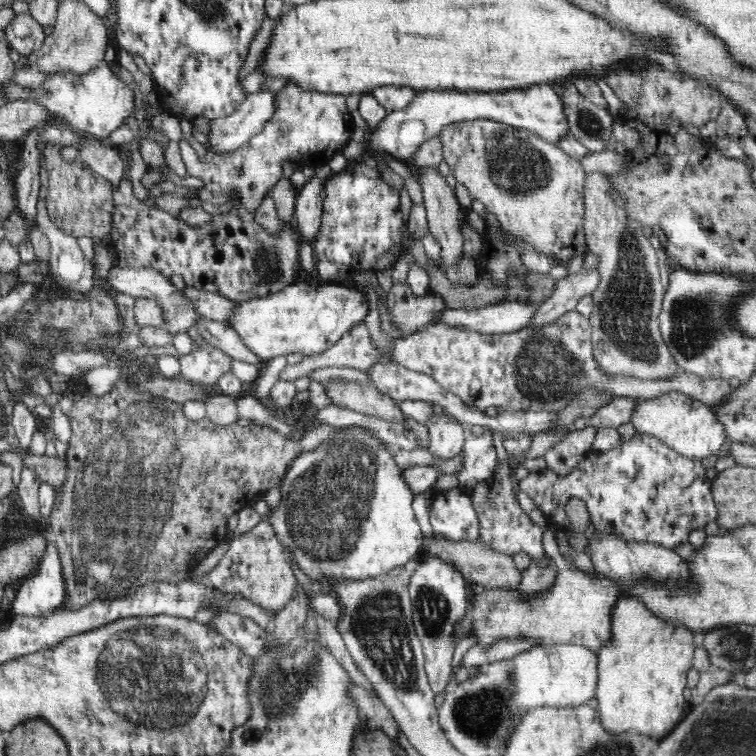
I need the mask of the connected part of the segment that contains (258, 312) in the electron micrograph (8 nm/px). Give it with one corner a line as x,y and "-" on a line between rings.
298,280
275,294
238,301
228,325
258,358
268,360
292,352
310,356
328,350
354,325
364,323
368,309
364,289
353,283

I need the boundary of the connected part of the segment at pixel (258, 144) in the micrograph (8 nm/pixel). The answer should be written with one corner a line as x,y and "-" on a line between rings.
287,84
276,92
275,111
264,128
234,153
215,154
202,163
195,150
186,141
180,141
178,145
187,175
200,178
206,190
216,196
234,194
234,189
238,189
242,205
254,213
265,194
271,194
274,183
282,177
285,162
305,166
308,170
326,170
332,157
343,151
356,126
346,107
346,99
343,95
302,91
296,85

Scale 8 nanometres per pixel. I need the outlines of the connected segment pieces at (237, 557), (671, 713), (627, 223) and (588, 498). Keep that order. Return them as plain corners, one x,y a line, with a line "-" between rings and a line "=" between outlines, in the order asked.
265,518
252,530
235,538
223,554
218,565
201,580
208,588
218,589
222,593
240,593
274,614
286,608
295,595
298,584
284,554
282,543
276,537
272,524
=
637,598
616,600
612,608
611,644
600,648
596,700
602,726
610,734
630,730
656,740
666,738
667,732
683,719
683,690
686,673
694,658
694,633
685,626
676,626
652,614
=
600,172
587,174
583,193
585,200
583,223
587,245
589,252
599,256
596,269
600,273
600,282
591,295
594,308
589,318
592,325
591,341
594,359
598,367
608,375
630,375
644,380
659,381
677,375
681,370
659,329
658,317
662,310
665,290
660,283
658,256
650,245
649,238
644,235
644,224
640,224
629,216
621,200
615,201
608,175
=
636,432
632,438
614,446
612,450
591,450
587,458
566,476
556,474
553,470
531,472
519,480
519,488
533,500
547,518
550,526
560,530
560,526
570,526
566,517
566,504
570,498
584,500
589,505
591,526
594,534
614,534
626,541
650,542
673,550
678,545
688,542
690,532
704,530
706,524
716,523
718,509
712,495
712,480
706,477
706,471
700,460
688,458
672,450
659,438
651,434

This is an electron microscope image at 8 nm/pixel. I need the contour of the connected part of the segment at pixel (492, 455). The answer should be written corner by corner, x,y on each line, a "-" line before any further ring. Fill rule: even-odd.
487,429
478,437
468,433
461,452
463,452
462,468
456,475
462,488
472,488
477,482
486,480
495,471
498,456
492,443
490,430

